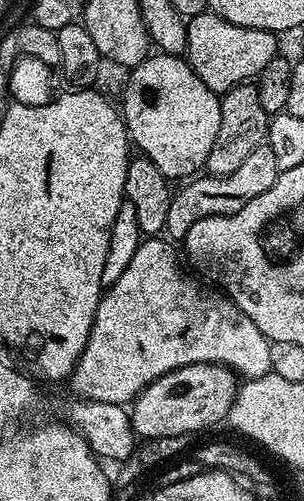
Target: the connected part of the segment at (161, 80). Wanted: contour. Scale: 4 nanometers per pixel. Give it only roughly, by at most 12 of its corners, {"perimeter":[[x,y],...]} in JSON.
{"perimeter":[[185,57],[127,74],[131,143],[166,178],[197,175],[221,97]]}

